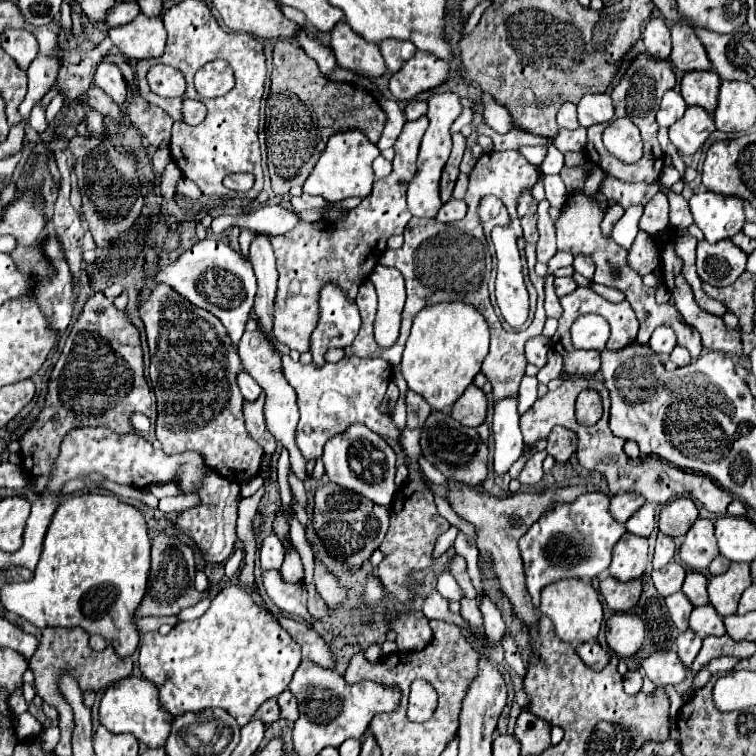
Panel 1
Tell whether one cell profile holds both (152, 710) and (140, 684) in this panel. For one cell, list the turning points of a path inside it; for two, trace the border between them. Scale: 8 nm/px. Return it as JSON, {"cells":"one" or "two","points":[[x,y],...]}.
{"cells":"one","points":[[142,698]]}

